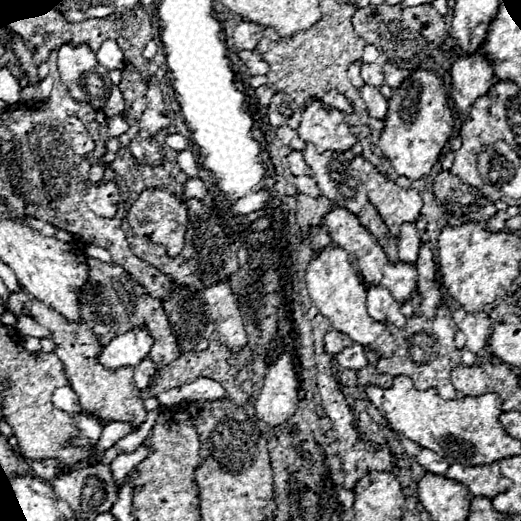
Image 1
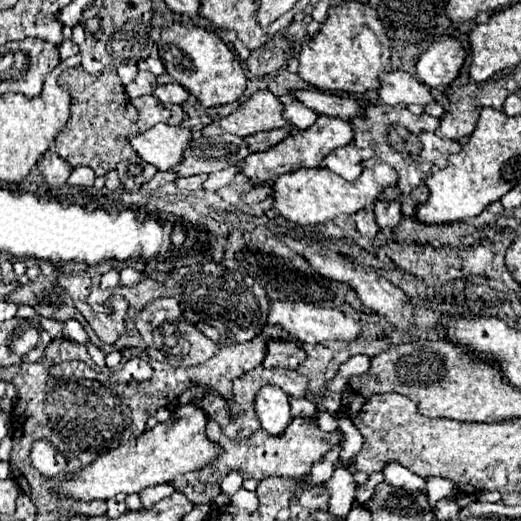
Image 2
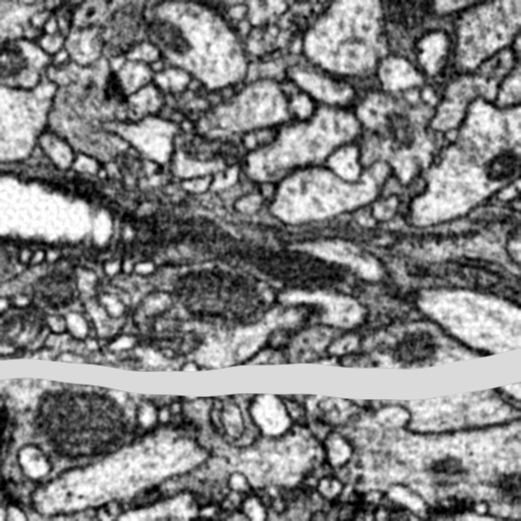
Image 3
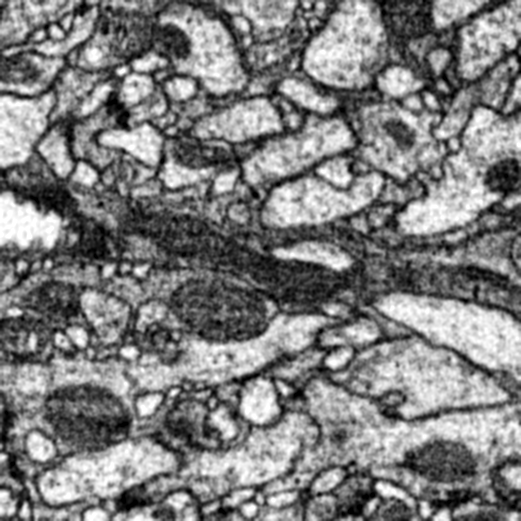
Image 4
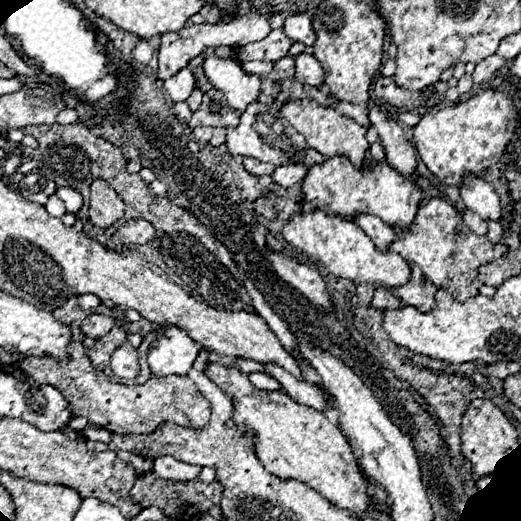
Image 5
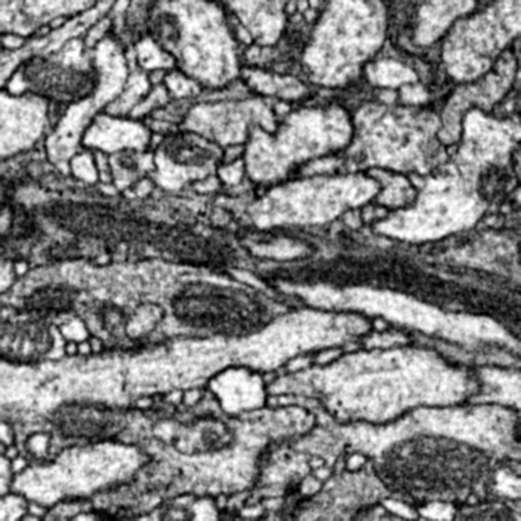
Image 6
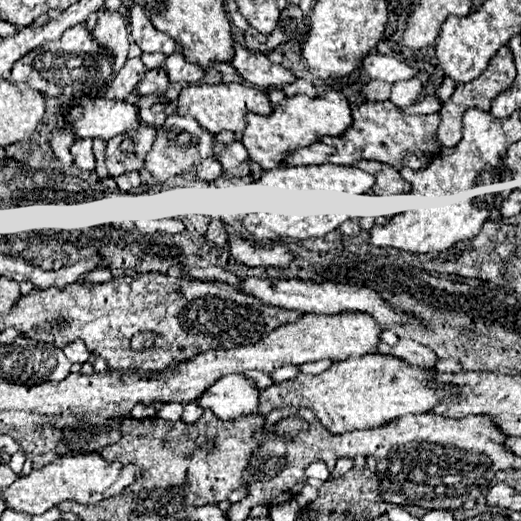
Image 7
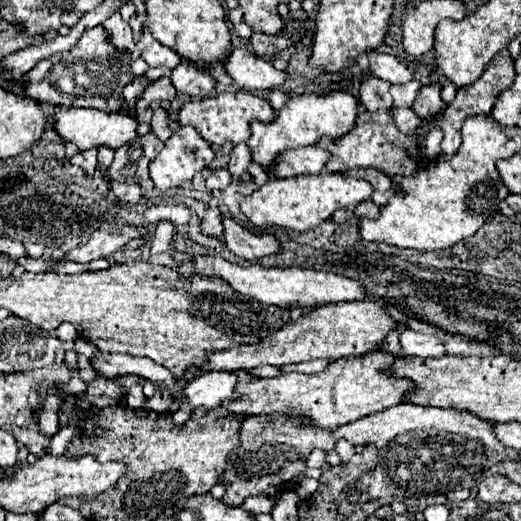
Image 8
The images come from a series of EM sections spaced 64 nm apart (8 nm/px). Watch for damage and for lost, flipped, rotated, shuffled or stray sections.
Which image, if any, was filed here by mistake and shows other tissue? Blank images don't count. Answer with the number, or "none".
none

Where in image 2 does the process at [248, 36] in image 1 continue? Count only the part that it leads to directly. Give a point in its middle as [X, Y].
[56, 172]

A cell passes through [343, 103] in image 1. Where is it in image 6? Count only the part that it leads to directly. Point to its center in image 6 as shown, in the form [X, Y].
[158, 98]

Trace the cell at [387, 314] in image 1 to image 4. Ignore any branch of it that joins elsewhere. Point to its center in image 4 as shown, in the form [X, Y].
[338, 171]

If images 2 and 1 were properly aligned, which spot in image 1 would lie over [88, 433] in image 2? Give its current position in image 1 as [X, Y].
[23, 174]

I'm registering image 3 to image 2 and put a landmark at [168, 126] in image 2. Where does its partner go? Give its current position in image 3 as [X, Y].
[165, 119]

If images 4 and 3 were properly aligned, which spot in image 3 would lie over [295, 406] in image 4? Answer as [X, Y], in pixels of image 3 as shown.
[296, 419]

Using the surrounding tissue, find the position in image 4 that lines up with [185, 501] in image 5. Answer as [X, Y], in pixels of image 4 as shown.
[351, 501]

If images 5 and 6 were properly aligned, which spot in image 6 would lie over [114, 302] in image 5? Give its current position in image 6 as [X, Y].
[169, 391]

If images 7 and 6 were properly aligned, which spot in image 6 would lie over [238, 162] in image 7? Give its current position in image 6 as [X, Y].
[240, 175]

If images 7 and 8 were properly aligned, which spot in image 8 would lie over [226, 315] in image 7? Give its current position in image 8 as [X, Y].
[226, 310]

